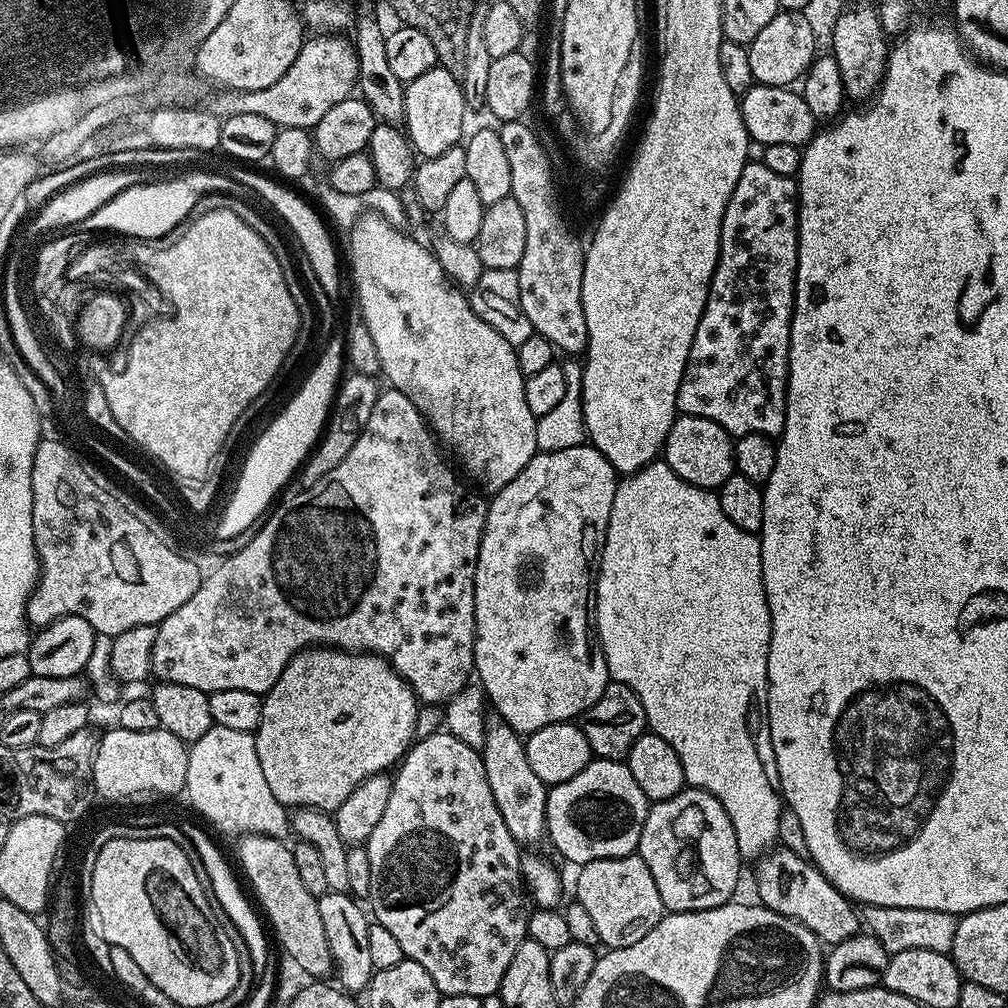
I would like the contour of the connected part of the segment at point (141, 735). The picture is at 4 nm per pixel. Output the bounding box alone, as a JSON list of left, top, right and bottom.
[92,726,189,800]

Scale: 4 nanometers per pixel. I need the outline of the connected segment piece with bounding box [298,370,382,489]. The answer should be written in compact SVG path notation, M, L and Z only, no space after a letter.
M359 370L349 371L341 379L326 421L326 427L318 443L299 469L298 480L300 476L299 487L301 489L314 486L314 482L318 482L326 474L330 474L330 470L334 470L334 466L338 466L338 462L342 462L342 458L346 458L346 454L350 454L350 450L354 450L354 442L358 442L362 430L366 430L366 422L370 422L374 402L378 402L382 391L381 381L379 379L376 381L376 379L375 375Z

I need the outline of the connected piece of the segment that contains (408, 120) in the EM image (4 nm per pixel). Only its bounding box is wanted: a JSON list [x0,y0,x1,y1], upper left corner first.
[403,66,466,157]

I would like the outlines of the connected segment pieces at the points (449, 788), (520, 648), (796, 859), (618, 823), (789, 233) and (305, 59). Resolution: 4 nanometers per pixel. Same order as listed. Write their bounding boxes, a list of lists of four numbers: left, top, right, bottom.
[[366,730,530,997],[476,442,618,734],[755,846,862,946],[547,758,650,866],[677,162,798,438],[206,34,360,129]]

